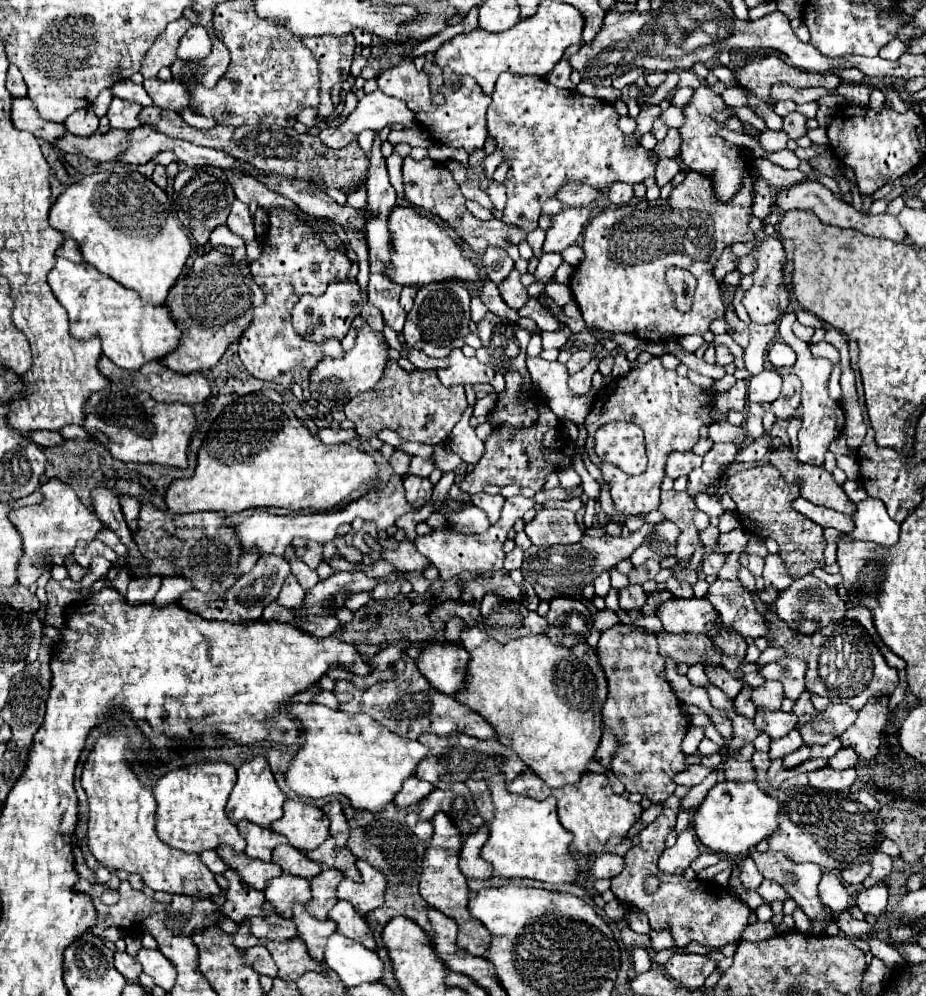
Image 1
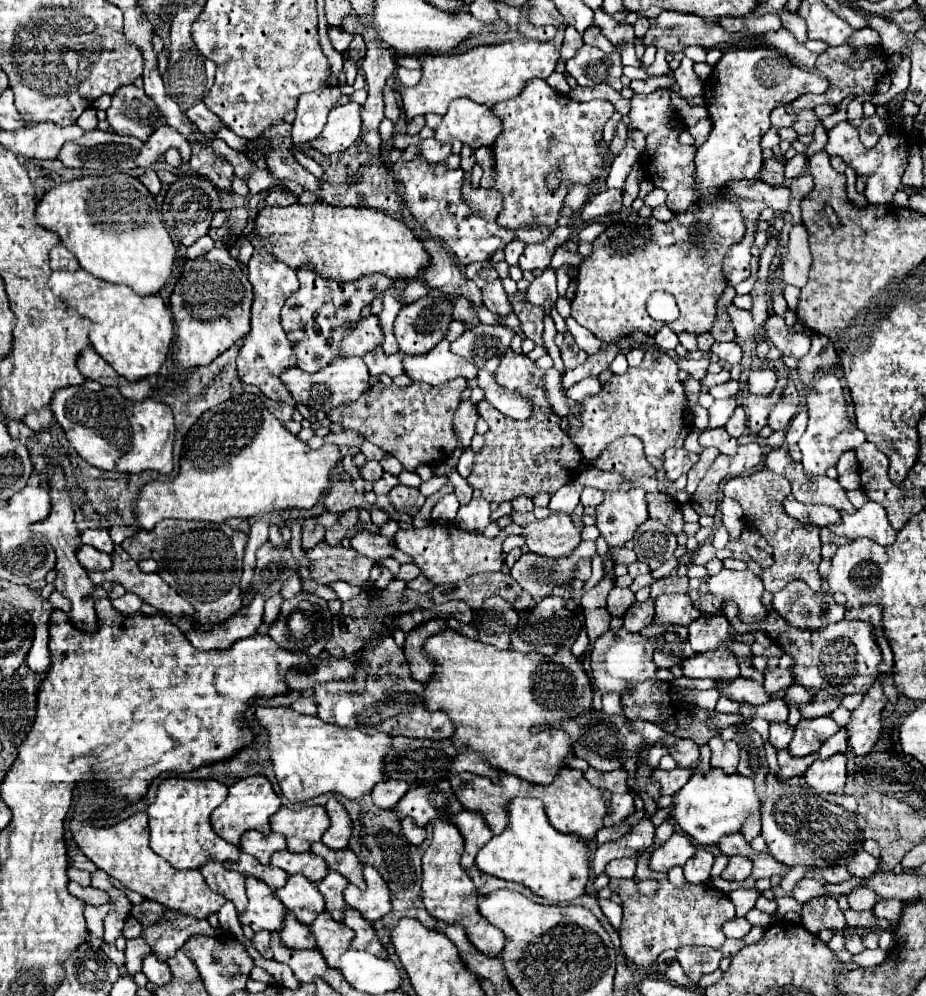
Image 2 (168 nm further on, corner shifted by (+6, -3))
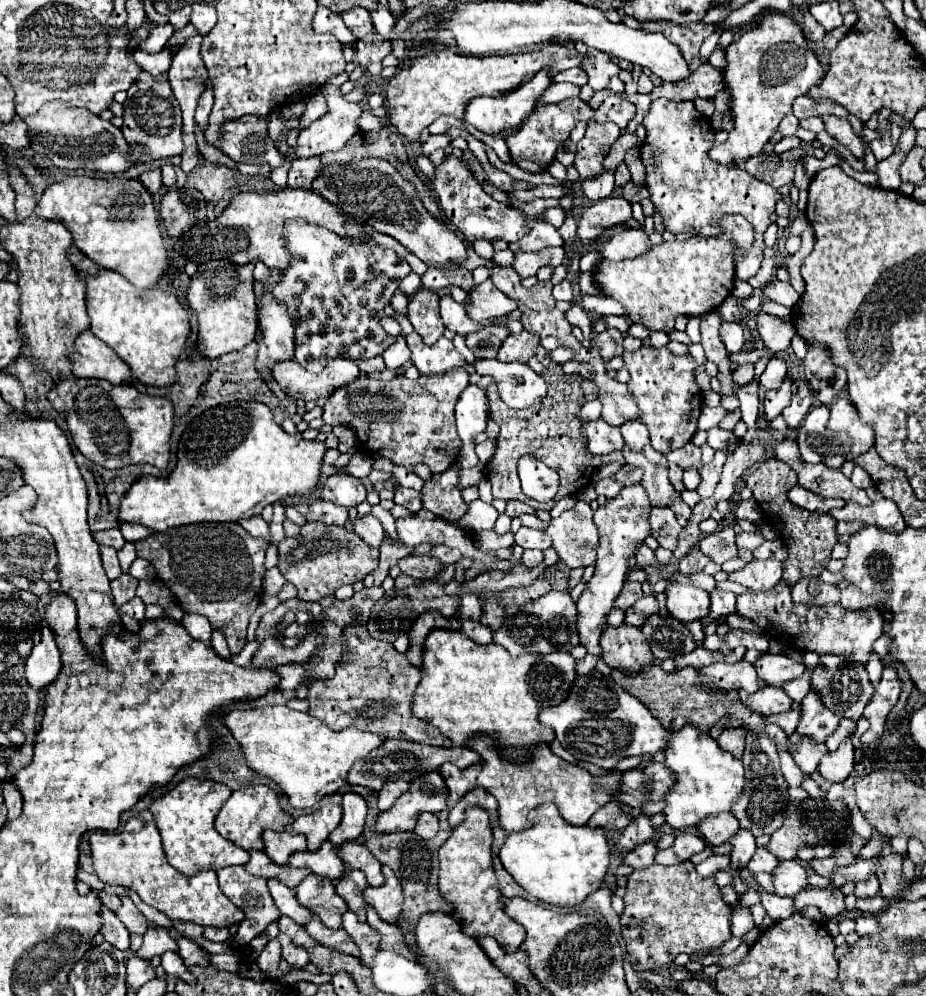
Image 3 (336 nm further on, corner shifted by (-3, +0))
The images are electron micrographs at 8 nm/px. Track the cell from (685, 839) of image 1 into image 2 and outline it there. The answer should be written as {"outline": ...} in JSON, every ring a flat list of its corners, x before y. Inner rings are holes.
{"outline":[[675,832,661,848,651,854,651,870,669,872,673,866,683,866,697,852,695,844,683,836,683,832]]}

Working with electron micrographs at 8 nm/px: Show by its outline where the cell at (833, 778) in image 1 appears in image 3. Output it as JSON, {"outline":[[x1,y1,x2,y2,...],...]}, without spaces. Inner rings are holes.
{"outline":[[846,737,834,753,826,753,818,765,818,771,824,779,840,783,844,781,854,767,854,745,850,737]]}

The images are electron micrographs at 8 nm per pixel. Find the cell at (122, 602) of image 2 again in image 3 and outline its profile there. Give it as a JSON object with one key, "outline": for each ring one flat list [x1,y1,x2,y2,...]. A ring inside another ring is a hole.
{"outline":[[134,597,132,601,128,601,128,603,124,603,124,605,120,607,120,611,122,611,122,613,126,613,126,615,130,615,130,617,138,619,138,621,142,621,142,619,144,619,144,609,146,609,146,605,142,603,142,599,140,599,140,597]]}

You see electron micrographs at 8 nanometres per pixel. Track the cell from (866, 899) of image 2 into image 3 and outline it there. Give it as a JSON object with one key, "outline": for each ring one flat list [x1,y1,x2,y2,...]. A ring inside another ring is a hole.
{"outline":[[870,875,866,881,858,881,854,887,856,897,876,897,880,893,880,883,876,875]]}

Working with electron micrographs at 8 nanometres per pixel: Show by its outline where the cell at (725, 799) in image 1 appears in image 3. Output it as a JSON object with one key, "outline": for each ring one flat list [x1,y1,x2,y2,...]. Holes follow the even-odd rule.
{"outline":[[684,725,680,731,670,733,670,745,664,749,664,765,678,775,674,789,664,797,664,817,666,823,674,829,688,829,708,815,720,811,730,811,732,803,740,797,744,789,744,767,740,759,734,759,730,753,722,751,716,739,692,725]]}

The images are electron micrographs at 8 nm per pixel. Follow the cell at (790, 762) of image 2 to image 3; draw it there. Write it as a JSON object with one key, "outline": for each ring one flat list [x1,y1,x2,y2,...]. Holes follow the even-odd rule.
{"outline":[[798,733,790,735,790,741,794,743,794,749,792,749,792,757,796,761,796,765,806,773,810,775,816,765,820,763,820,759,824,757,824,753,828,751,824,743,816,743,816,741,810,741,808,737,802,737]]}

